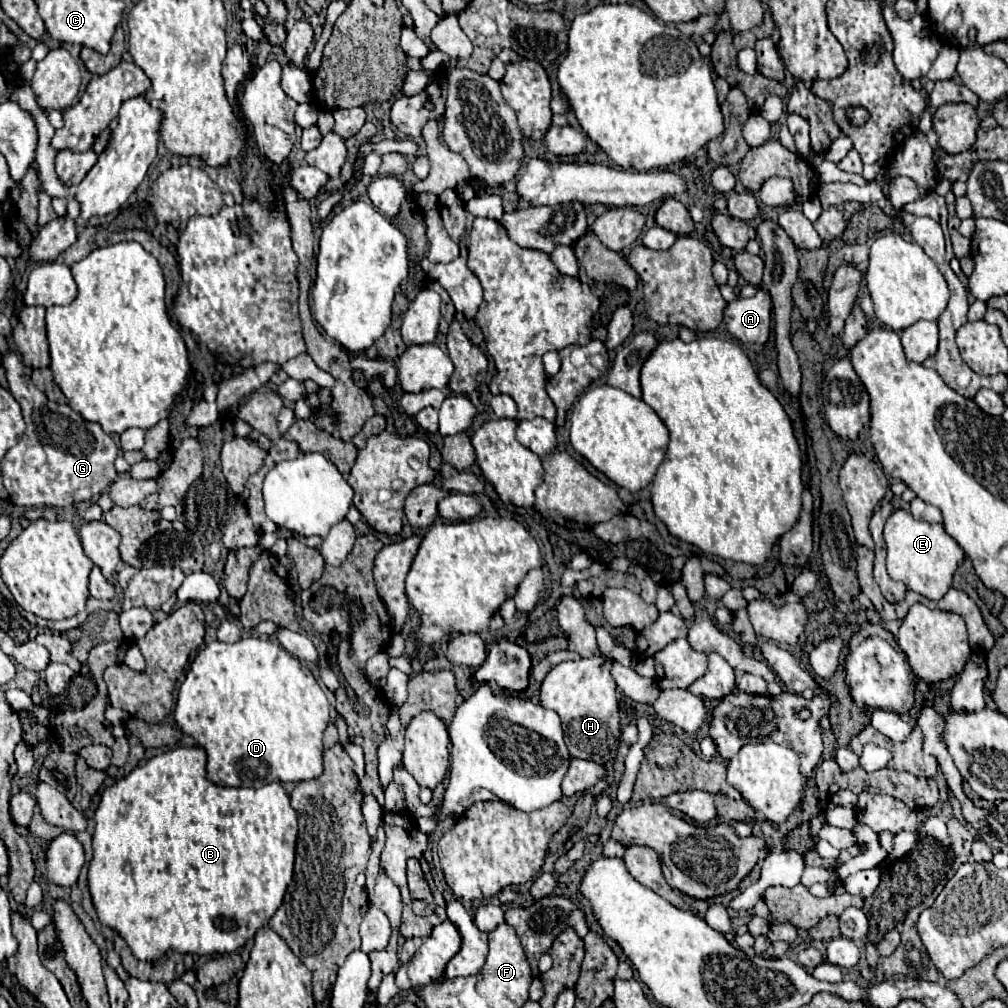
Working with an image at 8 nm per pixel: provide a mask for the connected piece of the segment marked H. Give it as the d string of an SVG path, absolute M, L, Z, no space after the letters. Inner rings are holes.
M604 654L562 662L554 666L540 684L540 704L554 710L564 728L570 756L608 764L616 758L620 746L620 704L616 682L610 676L612 660Z

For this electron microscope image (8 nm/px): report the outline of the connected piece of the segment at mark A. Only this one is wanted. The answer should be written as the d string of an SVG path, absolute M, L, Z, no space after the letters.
M764 288L752 298L738 298L724 308L724 324L740 342L764 344L772 330L772 300Z

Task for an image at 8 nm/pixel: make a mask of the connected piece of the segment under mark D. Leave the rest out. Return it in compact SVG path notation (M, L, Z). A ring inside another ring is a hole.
M250 636L250 638L242 638L242 640L234 642L234 644L226 644L226 642L218 642L218 640L206 644L198 652L198 656L194 658L194 662L190 664L186 680L182 682L182 686L179 688L174 718L176 718L176 724L180 726L180 730L184 734L192 736L196 740L196 744L206 750L206 754L208 754L208 780L214 782L216 786L260 788L260 786L270 784L270 782L304 782L304 780L318 778L322 774L322 770L324 770L324 766L322 766L322 752L324 752L324 748L322 748L322 734L324 734L324 730L326 730L326 726L330 722L330 704L328 704L328 698L322 692L322 688L318 686L318 682L312 676L312 672L306 666L302 668L302 664L300 664L298 658L294 658L292 654L288 654L280 644L276 644L272 640Z

